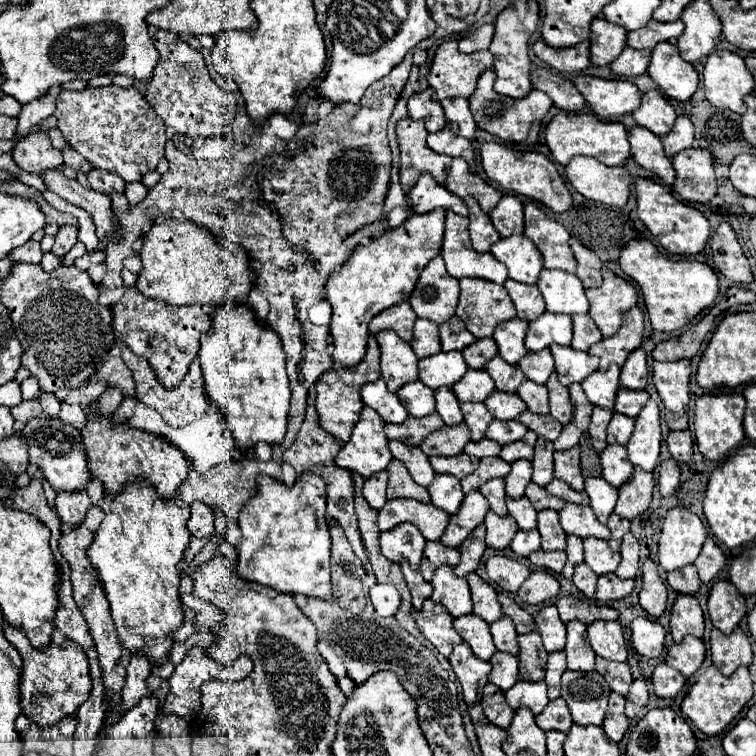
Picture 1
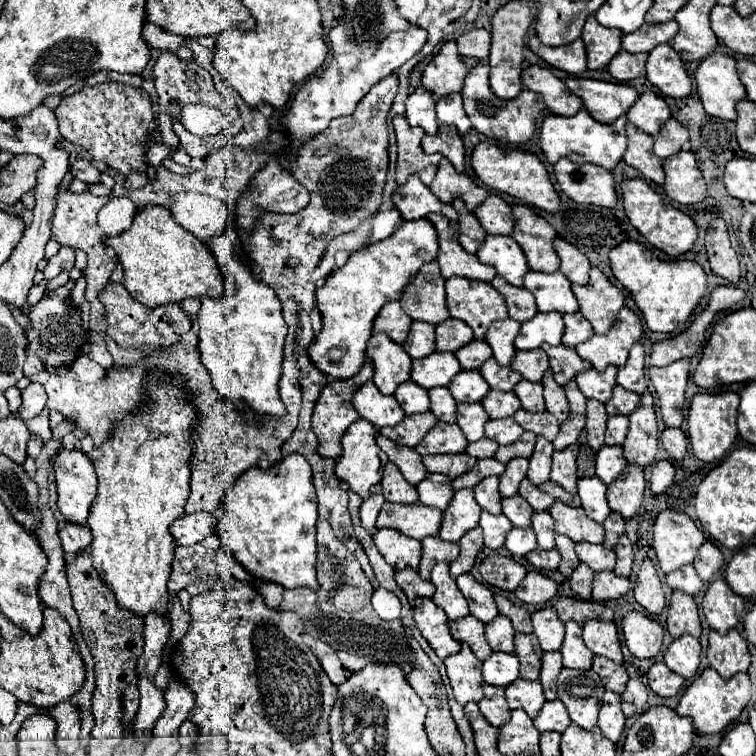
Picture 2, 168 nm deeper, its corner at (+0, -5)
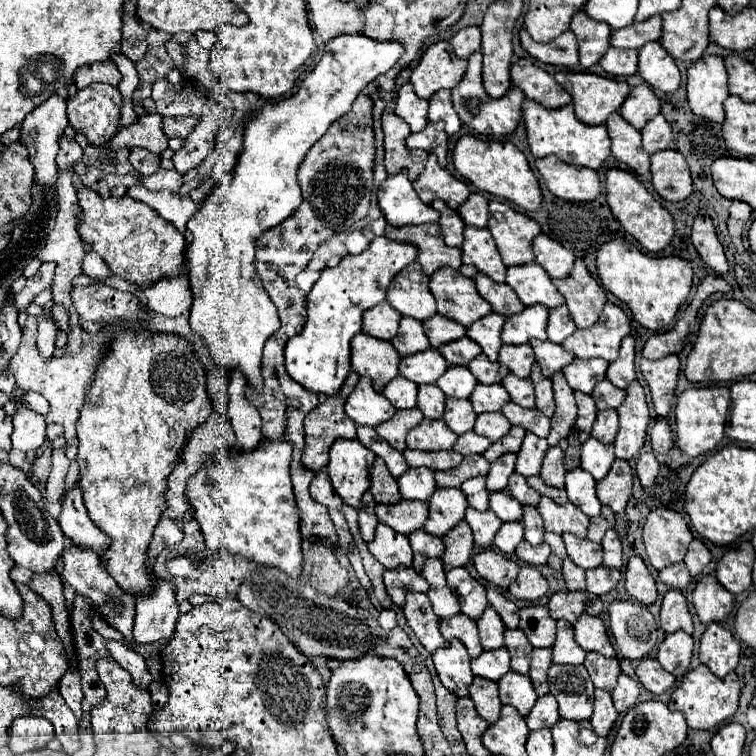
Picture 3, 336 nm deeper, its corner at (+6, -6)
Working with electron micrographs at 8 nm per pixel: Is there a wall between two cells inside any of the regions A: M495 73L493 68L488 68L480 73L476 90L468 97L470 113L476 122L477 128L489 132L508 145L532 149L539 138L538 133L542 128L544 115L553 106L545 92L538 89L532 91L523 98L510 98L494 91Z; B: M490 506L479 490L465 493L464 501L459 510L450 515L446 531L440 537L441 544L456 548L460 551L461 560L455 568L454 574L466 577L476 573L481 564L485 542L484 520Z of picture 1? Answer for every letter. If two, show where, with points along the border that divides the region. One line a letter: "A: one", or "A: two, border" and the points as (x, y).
A: one
B: two, border (482, 523), (468, 535), (456, 548)

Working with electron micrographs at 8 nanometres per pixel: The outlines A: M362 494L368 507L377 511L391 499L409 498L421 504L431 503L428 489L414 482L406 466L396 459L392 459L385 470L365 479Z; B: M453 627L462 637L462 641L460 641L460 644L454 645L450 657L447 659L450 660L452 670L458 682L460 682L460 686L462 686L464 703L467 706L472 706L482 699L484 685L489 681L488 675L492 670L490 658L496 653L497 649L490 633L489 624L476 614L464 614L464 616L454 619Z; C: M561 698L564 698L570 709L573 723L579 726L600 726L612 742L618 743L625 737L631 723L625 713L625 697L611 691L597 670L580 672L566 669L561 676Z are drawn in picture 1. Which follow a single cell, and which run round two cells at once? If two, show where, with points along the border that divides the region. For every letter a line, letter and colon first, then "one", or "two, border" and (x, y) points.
A: two, border (385, 469), (388, 476), (386, 485), (387, 499)
B: two, border (462, 641), (481, 659), (489, 661)
C: two, border (611, 691), (606, 709), (601, 727)

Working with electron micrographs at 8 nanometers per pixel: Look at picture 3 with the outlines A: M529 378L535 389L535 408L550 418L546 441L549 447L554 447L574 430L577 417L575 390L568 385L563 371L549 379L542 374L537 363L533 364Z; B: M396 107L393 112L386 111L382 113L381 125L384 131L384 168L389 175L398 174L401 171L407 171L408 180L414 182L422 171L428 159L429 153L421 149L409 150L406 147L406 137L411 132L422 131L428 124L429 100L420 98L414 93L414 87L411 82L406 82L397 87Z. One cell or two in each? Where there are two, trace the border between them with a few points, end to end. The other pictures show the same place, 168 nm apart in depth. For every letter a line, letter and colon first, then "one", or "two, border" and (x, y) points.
A: two, border (550, 379), (554, 401), (554, 410), (550, 418)
B: two, border (393, 112), (406, 123), (411, 131)

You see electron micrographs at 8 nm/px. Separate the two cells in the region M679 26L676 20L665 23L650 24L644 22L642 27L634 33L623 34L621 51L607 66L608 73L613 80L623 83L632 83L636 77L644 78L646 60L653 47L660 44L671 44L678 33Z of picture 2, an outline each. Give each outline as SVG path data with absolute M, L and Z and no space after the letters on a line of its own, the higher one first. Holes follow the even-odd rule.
M676 20L665 23L650 24L644 22L642 27L634 33L623 34L621 50L628 53L647 53L660 44L671 44L678 33L679 26Z
M621 50L610 61L607 70L614 81L632 83L634 81L630 79L644 78L647 59L647 53L628 53L628 51Z

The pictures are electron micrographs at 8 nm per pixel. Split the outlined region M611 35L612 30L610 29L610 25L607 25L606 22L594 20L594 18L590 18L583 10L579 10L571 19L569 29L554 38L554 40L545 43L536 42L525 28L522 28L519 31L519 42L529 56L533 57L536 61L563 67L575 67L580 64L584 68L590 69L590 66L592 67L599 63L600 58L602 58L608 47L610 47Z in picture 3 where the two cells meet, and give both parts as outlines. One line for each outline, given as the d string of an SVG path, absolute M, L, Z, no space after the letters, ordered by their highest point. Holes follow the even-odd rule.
M579 10L570 21L569 30L574 32L579 45L579 64L590 69L599 63L600 58L610 47L612 30L606 22L590 18Z
M525 28L519 31L519 36L522 48L536 61L563 67L579 64L579 45L572 30L568 29L545 43L533 40Z

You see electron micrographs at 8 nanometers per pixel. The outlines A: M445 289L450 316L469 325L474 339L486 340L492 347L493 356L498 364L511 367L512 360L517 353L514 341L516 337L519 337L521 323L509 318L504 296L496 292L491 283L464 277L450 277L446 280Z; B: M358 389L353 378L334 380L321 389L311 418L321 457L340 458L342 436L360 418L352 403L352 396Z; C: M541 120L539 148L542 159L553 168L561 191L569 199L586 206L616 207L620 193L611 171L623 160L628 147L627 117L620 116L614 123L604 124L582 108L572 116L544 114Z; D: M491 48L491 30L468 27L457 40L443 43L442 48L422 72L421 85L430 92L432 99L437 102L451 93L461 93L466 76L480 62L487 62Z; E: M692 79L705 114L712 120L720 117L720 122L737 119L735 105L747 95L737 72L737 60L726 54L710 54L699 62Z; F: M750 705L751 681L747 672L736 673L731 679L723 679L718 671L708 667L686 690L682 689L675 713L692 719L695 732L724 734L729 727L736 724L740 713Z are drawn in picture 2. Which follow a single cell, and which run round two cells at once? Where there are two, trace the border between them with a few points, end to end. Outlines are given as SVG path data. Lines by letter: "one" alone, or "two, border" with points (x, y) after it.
A: two, border (508, 318), (495, 320), (484, 333), (485, 339)
B: one
C: two, border (552, 167), (561, 158), (567, 157), (578, 163), (591, 162), (610, 171)
D: two, border (456, 40), (456, 50), (459, 54), (467, 58), (476, 57), (480, 61)
E: one
F: one

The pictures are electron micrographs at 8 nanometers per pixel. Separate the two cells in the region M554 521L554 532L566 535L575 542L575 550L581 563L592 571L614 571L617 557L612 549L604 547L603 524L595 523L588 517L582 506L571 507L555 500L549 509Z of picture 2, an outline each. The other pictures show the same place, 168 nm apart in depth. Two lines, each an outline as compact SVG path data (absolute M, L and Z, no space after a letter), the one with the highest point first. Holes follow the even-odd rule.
M555 500L549 513L553 517L555 533L566 535L575 543L603 544L605 536L603 524L590 519L582 506L571 507L563 501Z
M575 543L575 550L580 562L588 565L592 571L614 571L616 554L612 549L606 549L603 544Z

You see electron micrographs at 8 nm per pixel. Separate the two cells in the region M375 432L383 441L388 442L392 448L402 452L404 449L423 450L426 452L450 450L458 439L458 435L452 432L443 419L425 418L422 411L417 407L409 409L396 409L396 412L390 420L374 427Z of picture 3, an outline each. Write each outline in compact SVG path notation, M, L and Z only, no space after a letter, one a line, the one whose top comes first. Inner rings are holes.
M417 407L409 409L396 409L396 412L390 420L383 422L379 426L375 426L374 430L383 438L383 441L388 442L392 448L402 452L407 448L406 436L410 430L418 426L418 423L425 418L422 411Z
M423 418L406 436L406 445L412 450L426 452L450 450L458 435L452 432L443 419Z

